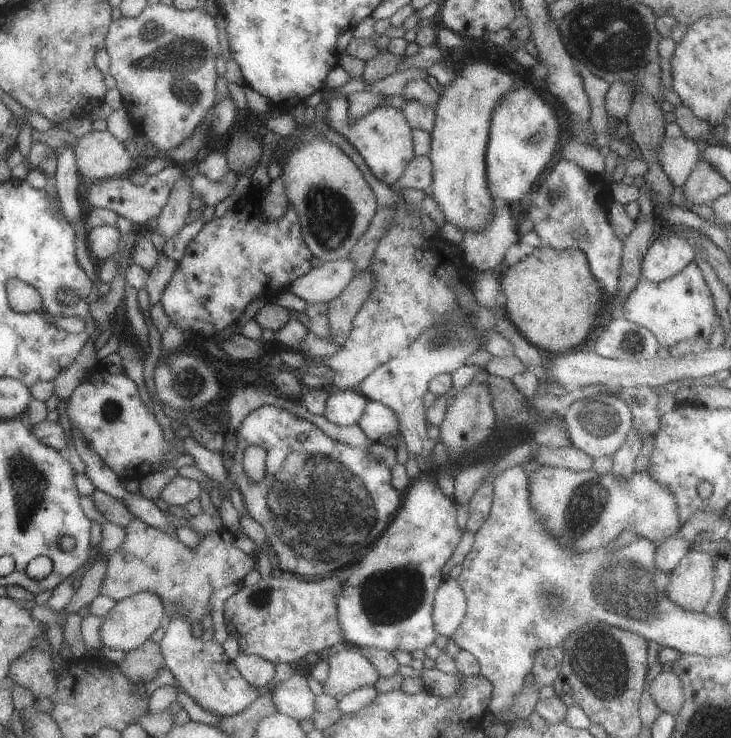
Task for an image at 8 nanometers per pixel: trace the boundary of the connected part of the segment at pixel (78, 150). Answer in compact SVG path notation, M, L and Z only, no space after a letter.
M90 130L78 138L73 149L79 173L89 182L126 176L137 165L121 140L107 130Z

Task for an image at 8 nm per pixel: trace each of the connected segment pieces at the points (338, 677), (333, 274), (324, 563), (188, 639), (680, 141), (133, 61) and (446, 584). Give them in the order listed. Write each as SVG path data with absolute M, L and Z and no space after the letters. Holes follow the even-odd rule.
M358 647L340 648L336 654L326 657L329 675L323 682L324 694L346 695L362 686L372 686L380 674L374 664L364 656Z
M341 258L337 261L316 262L312 270L304 276L294 280L289 292L296 294L308 304L329 303L334 300L348 286L348 281L354 276L354 262L350 258Z
M264 404L252 410L242 420L236 436L236 454L218 486L218 494L225 499L234 486L240 490L246 512L264 528L269 547L277 555L277 572L288 571L300 579L311 580L349 569L386 530L401 505L403 494L390 484L390 468L370 458L368 448L354 448L332 440L312 422L284 408ZM248 446L260 446L266 451L265 475L258 482L252 482L244 474L242 459Z
M180 614L166 619L164 637L159 642L164 663L174 675L178 687L188 694L203 710L219 717L240 714L260 698L260 690L250 686L231 660L222 645L212 641L204 642L192 634L192 625L184 622Z
M665 137L656 158L660 168L673 184L682 186L691 170L698 164L702 148L702 144L688 137Z
M159 2L148 5L138 16L122 15L109 26L104 42L104 48L110 57L108 72L116 80L123 107L138 126L138 133L152 142L160 154L170 152L186 138L190 138L206 114L213 109L218 80L216 60L221 56L219 44L216 19L198 7L183 11Z
M446 577L436 589L432 622L438 635L450 637L464 620L467 610L466 598L457 579Z

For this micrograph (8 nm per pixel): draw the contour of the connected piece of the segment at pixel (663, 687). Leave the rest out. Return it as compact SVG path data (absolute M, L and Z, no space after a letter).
M672 671L660 672L650 684L646 684L646 689L648 693L645 694L652 697L661 712L676 716L682 710L682 705L686 700L684 698L684 688L682 688L680 679Z

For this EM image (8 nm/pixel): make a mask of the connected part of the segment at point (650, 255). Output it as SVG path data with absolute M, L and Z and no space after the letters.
M670 233L660 236L642 258L642 279L660 282L670 278L692 263L695 254L694 246L686 239Z

